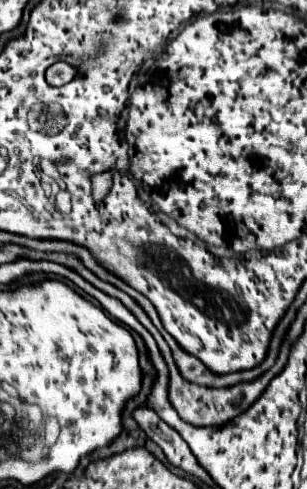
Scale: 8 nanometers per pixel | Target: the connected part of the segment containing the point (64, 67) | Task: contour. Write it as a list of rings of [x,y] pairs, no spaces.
[[[55,62],[55,66],[49,66],[45,70],[45,80],[49,86],[65,86],[77,76],[79,76],[77,66],[69,64],[69,62]]]

